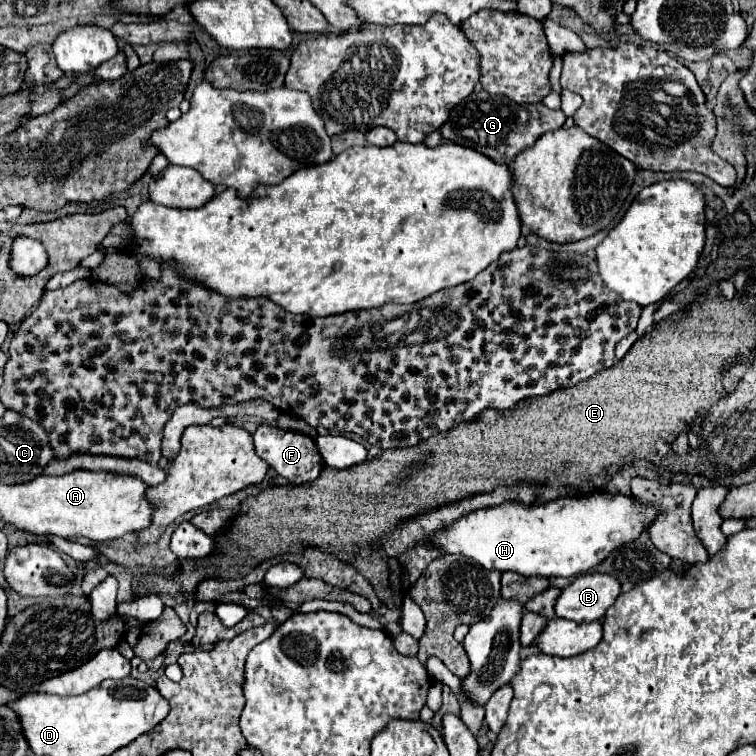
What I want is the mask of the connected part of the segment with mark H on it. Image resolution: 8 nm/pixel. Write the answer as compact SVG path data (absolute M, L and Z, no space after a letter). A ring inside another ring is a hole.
M593 493L589 497L561 497L541 505L521 505L503 503L489 509L479 509L455 521L451 527L435 533L431 537L433 545L445 553L461 553L473 557L489 571L515 571L525 577L575 577L597 567L613 549L639 537L657 517L657 511L641 507L635 497Z

